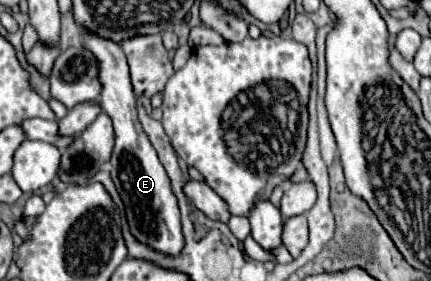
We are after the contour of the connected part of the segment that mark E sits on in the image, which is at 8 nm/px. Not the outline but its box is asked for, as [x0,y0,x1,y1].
[80,27,184,255]

